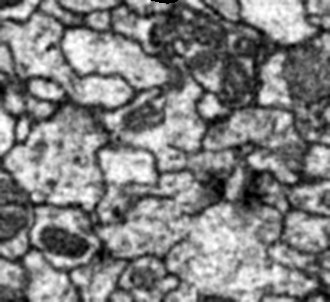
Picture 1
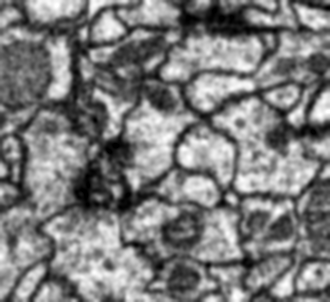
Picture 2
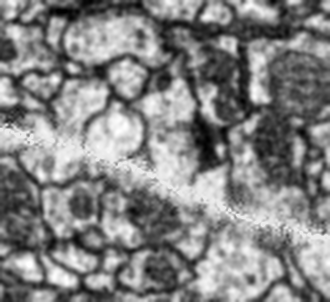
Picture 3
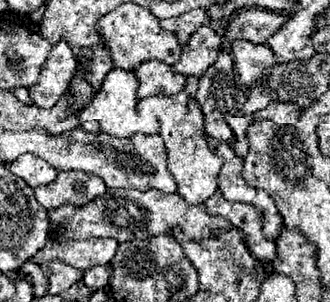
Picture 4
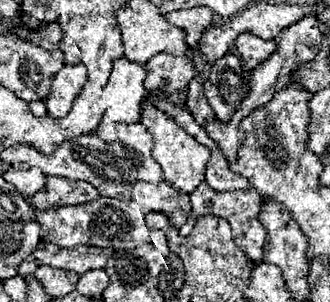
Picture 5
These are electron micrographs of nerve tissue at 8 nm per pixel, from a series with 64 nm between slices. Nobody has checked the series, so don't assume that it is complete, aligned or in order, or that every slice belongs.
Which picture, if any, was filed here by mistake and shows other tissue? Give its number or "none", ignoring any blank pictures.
none

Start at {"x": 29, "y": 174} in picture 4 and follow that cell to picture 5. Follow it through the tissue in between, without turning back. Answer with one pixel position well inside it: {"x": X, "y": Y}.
{"x": 29, "y": 183}

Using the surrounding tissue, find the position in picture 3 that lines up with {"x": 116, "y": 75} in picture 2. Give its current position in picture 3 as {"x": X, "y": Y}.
{"x": 206, "y": 62}

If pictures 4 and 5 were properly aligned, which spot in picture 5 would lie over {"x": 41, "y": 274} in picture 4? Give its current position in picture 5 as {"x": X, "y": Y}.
{"x": 35, "y": 281}

